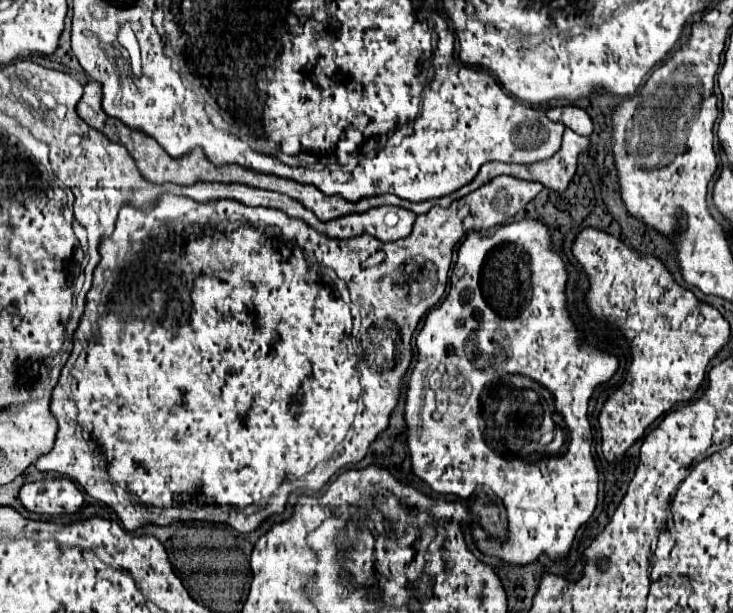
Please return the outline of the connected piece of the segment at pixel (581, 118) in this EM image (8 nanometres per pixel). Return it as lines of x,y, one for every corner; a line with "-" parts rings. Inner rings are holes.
558,106
558,108
550,108
546,112
546,116
554,122
564,122
568,128
572,128
576,134
580,136
590,136
592,134
592,120
588,116
586,110
578,108
578,106

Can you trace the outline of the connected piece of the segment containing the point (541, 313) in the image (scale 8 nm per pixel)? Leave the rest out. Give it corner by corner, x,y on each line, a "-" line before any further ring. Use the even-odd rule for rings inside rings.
520,220
520,222
504,224
502,228
498,228
494,232
494,236
480,236
478,232
470,232
466,236
466,240
462,242
460,250
458,250
458,260
456,260
452,276
450,276
448,296
444,298
444,302
440,302
434,310
428,312
428,316
424,320
424,328
416,336
418,362
416,362
416,366
410,374
408,394
406,394
406,424
408,424
408,446
410,446
410,456
412,456
412,470
418,478
428,482
432,486
432,490
438,490
442,494
456,494
460,498
468,498
478,484
490,486
492,492
496,496
500,496
504,506
506,506
510,536
504,544
498,544
494,540
488,540
482,530
474,530
472,534
474,534
474,540
476,540
476,544
482,552
494,554
494,556
498,556
498,558
502,558
510,564
530,564
530,562
538,560
538,556
542,552
548,554
550,558
566,556
568,550
570,550
570,544
574,540
576,530
580,528
580,524
584,524
592,516
592,512
596,508
596,500
598,500
598,470
596,470
596,464
594,464
594,458
592,458
592,452
590,452
592,434
590,434
590,424
588,424
588,400
590,400
594,388
600,382
606,382
606,380
612,378
612,374
618,368
618,360
614,356
606,354
606,352
600,352
600,350
592,348
592,346
582,346
580,344
580,334
572,326
572,320
566,312
564,284
566,284
566,268
564,268
562,258
556,256
550,250
550,232
544,224
540,224
536,220
-
442,362
458,366
460,374
466,376
466,380
472,384
472,394
462,408
460,406
448,406
448,410
444,414
436,416
434,414
436,412
434,392
428,384
428,378
438,368
438,364
442,364
-
532,384
534,384
534,392
536,392
538,400
530,400
530,396
526,394
526,392
532,392

